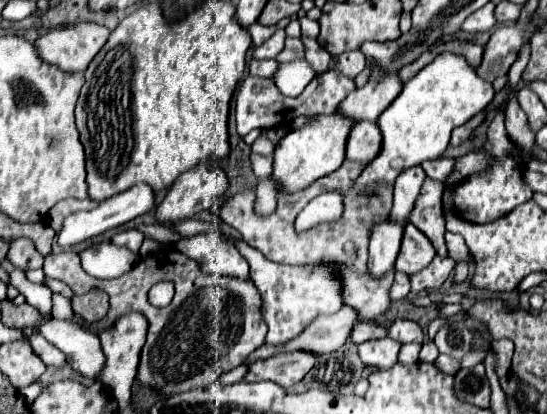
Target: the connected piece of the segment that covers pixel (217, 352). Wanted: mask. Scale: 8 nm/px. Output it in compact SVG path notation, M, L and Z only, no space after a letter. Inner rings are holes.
M164 248L146 256L146 260L140 260L130 272L120 276L124 280L98 280L88 275L81 266L79 254L73 251L50 254L44 258L42 269L46 276L70 286L75 295L97 288L104 290L110 296L108 316L118 318L128 312L142 312L148 318L150 328L140 356L138 380L164 394L210 386L222 372L240 366L266 338L266 326L262 324L260 314L260 294L250 280L226 278L224 286L214 286L210 274L204 274L194 260L174 248ZM162 280L174 282L176 294L166 308L154 308L148 302L148 290Z

